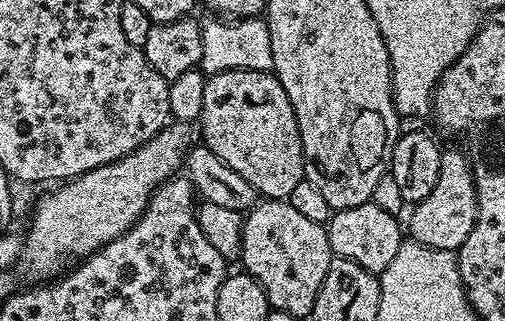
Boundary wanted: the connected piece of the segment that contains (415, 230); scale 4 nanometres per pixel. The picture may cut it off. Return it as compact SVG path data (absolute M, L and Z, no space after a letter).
M446 148L442 152L439 180L434 190L426 199L412 206L409 225L407 221L410 238L423 243L424 246L435 247L436 250L456 252L463 240L470 235L477 218L477 196L475 195L472 166L468 156L462 150L459 151Z

